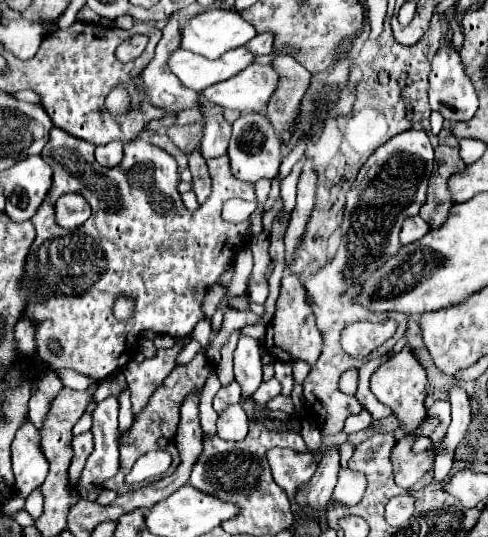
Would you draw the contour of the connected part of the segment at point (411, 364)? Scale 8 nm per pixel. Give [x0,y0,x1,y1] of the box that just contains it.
[371,345,427,440]

